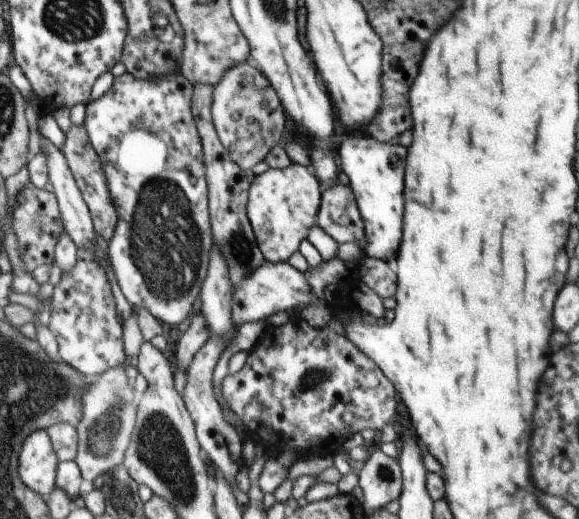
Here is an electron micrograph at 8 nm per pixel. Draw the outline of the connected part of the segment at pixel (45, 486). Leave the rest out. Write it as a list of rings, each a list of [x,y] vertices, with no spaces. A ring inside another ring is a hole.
[[[36,430],[27,436],[19,453],[19,476],[24,485],[41,497],[56,488],[57,455],[47,430]]]

